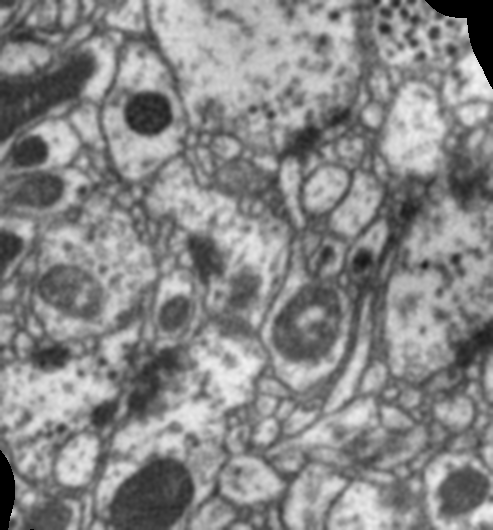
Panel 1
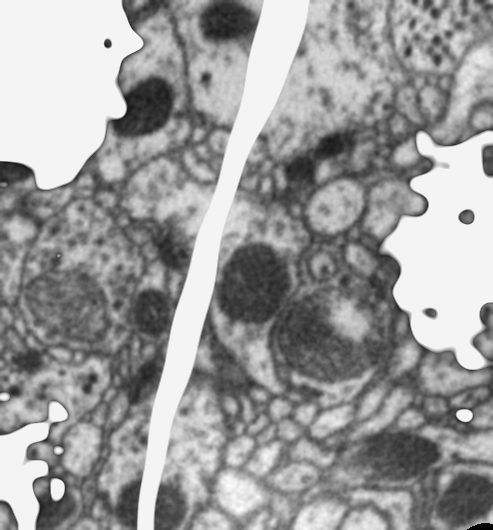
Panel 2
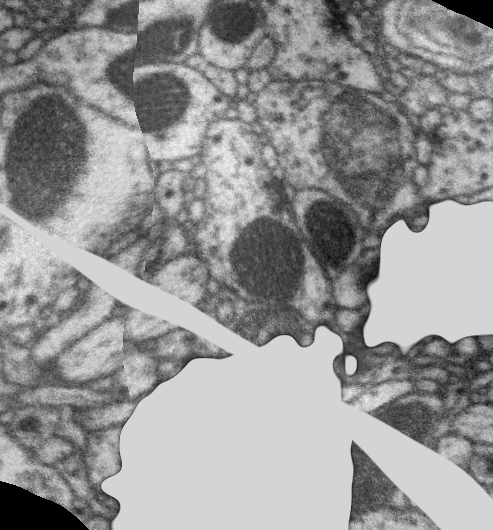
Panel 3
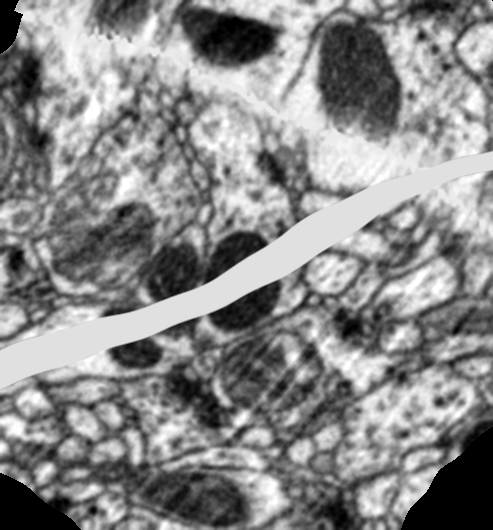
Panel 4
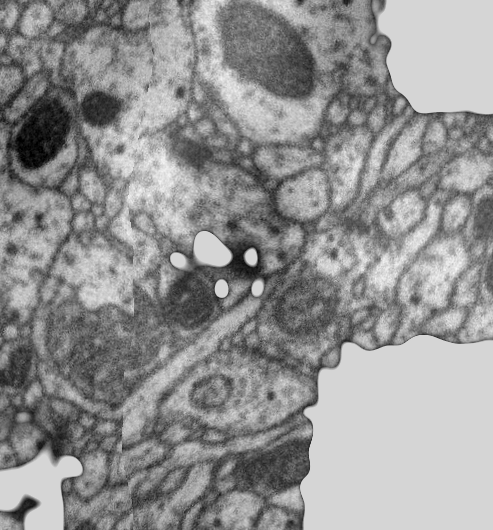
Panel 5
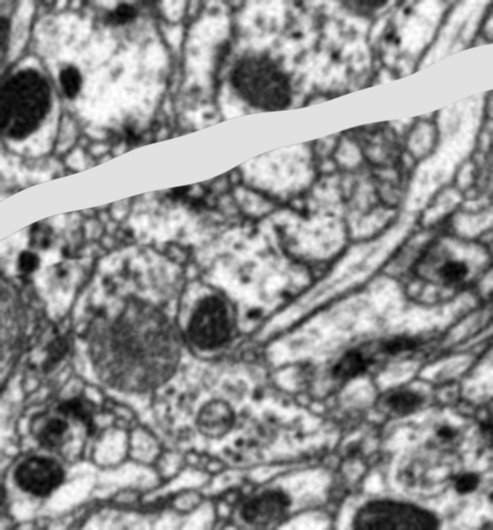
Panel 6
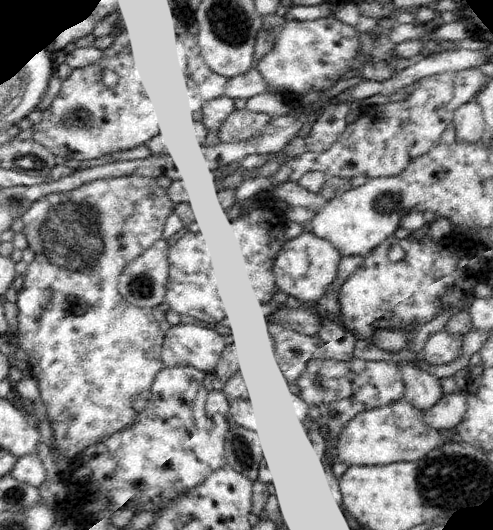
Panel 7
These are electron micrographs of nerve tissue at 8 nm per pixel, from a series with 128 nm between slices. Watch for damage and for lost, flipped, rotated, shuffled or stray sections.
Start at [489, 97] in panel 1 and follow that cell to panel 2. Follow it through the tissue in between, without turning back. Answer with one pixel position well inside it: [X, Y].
[488, 73]

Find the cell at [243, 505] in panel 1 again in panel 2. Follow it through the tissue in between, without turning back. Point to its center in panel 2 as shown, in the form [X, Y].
[234, 492]

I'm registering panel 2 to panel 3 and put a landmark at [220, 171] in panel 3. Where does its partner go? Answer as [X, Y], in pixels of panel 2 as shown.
[189, 190]

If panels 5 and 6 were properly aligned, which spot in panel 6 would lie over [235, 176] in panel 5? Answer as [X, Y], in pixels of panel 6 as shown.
[227, 215]

